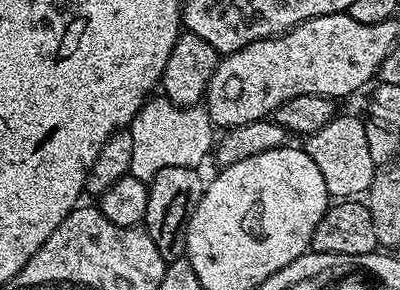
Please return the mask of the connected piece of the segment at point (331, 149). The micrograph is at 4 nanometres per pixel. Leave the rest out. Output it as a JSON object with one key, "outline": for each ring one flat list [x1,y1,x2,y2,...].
{"outline":[[338,114,319,132,305,137,302,148,315,161,333,199,348,200,369,191,376,165,370,156,367,132,367,125,360,119]]}

